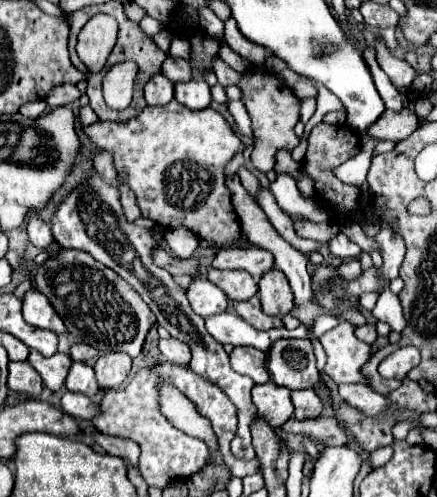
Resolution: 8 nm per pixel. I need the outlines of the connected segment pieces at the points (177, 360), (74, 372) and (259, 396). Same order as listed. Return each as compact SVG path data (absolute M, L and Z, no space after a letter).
M168 337L168 339L160 339L158 347L160 347L164 361L174 363L174 365L188 365L190 363L190 349L186 343L176 341L174 337Z
M72 363L70 373L66 377L66 389L72 393L82 393L82 395L94 397L98 391L94 369L84 363Z
M272 381L264 385L254 385L252 403L258 409L258 415L266 419L274 429L286 423L294 411L292 401L290 401L290 391L286 387L274 385Z

